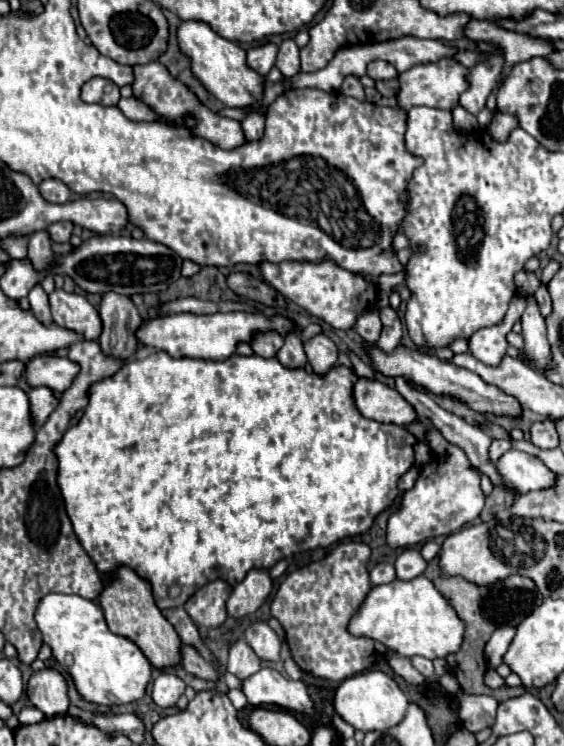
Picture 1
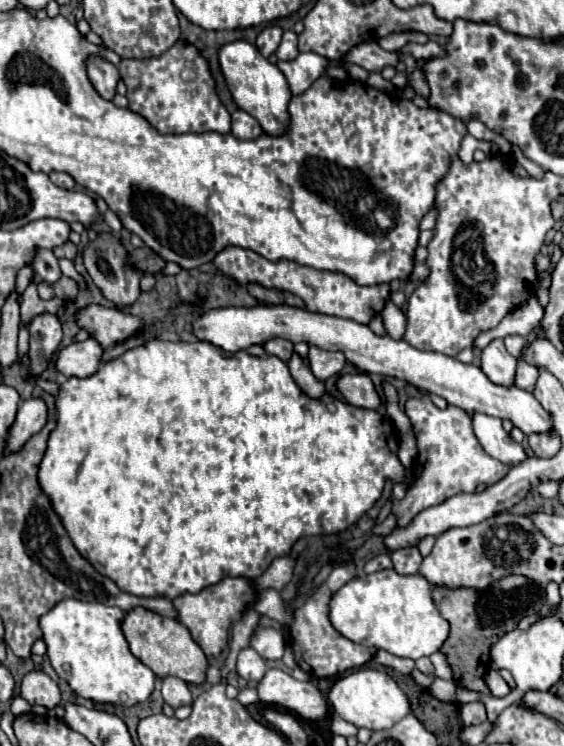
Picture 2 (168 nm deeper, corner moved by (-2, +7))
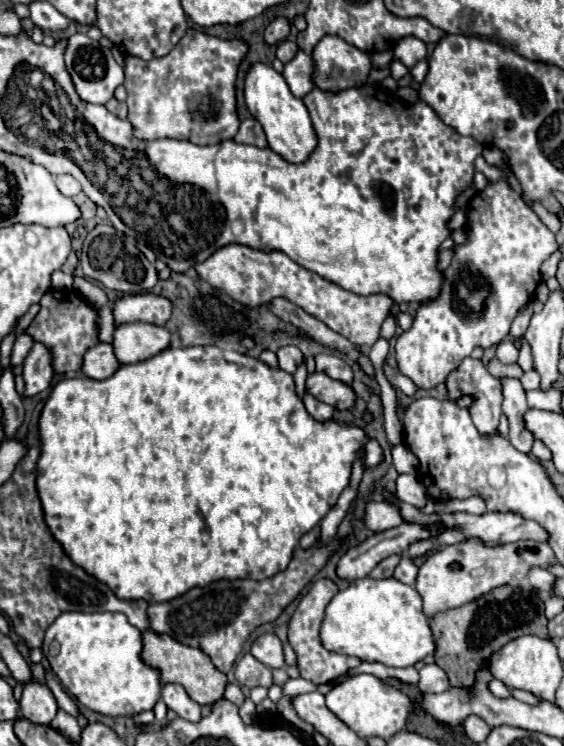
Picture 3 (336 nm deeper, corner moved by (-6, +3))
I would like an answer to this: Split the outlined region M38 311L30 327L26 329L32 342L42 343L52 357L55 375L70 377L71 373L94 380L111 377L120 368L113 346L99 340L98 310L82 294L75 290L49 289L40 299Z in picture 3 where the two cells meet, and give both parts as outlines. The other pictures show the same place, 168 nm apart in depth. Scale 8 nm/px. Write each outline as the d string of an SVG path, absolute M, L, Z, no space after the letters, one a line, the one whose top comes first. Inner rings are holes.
M49 289L42 299L40 299L40 311L38 311L34 321L30 323L30 327L26 329L27 335L32 338L32 342L42 343L52 357L52 370L55 375L64 375L70 377L71 373L74 375L83 376L82 366L83 358L88 349L100 343L99 327L98 327L98 310L94 308L82 294L75 290L58 290Z
M100 342L86 351L82 374L94 380L108 379L120 366L120 360L117 360L112 344Z

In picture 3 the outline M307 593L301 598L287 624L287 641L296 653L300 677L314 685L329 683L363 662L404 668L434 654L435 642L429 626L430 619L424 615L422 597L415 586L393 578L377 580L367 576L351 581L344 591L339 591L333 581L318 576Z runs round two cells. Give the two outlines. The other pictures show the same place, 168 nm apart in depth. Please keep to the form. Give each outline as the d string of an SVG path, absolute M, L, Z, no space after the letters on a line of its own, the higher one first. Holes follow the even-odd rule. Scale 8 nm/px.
M319 576L316 577L311 583L310 591L301 598L293 615L291 615L292 618L289 620L289 624L287 624L287 641L296 653L300 677L317 686L329 683L329 681L336 679L348 672L348 670L358 667L363 663L358 657L339 655L339 653L328 651L328 649L322 646L322 642L320 642L319 631L324 619L326 605L328 605L332 597L338 593L338 590L339 588L333 581Z
M367 576L351 581L344 591L338 590L326 605L319 631L320 642L328 651L358 657L363 662L409 667L434 654L435 642L429 620L415 586L393 578L377 580Z

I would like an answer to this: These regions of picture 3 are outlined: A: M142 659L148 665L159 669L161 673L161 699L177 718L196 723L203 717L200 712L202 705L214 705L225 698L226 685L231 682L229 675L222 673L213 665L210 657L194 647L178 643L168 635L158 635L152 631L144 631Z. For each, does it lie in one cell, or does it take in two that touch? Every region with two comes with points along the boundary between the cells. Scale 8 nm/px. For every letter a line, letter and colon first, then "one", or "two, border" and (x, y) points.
A: two, border (163, 685), (168, 682), (179, 684), (201, 705)

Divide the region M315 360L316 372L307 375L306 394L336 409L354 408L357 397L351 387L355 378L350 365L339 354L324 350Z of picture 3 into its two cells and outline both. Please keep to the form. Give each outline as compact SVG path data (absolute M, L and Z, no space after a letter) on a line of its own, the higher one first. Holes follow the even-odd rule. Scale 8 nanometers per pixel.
M321 351L315 355L316 372L326 373L331 379L337 379L348 386L352 386L355 379L350 365L341 359L339 354Z
M315 372L307 375L305 382L306 394L312 395L316 400L336 409L354 408L357 401L354 389L337 379L331 379L326 373Z

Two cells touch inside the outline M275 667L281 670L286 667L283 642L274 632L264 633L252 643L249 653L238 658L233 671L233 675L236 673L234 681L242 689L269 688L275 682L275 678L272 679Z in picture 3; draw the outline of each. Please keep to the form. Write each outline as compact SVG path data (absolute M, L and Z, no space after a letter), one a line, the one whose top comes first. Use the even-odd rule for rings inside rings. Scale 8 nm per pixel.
M274 632L260 635L252 643L249 653L272 670L276 670L275 667L281 667L281 670L284 670L286 667L283 642L278 639Z
M246 653L238 658L233 675L236 673L234 681L242 687L242 689L251 690L253 687L271 687L275 678L272 679L274 671L266 667L252 656L251 653Z

